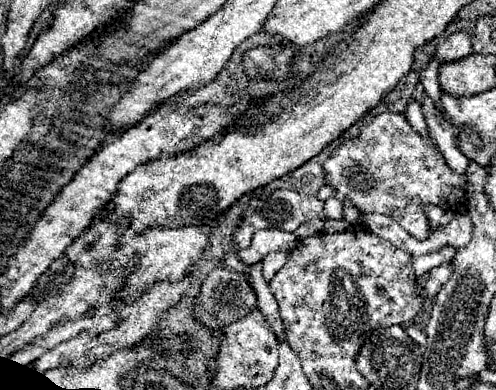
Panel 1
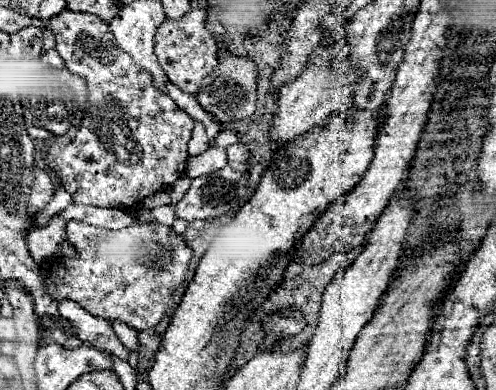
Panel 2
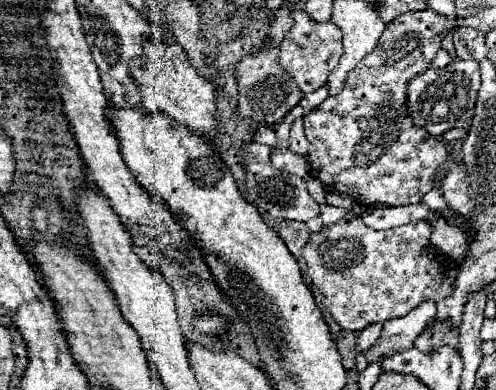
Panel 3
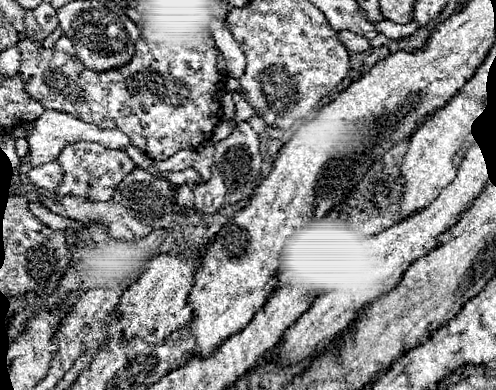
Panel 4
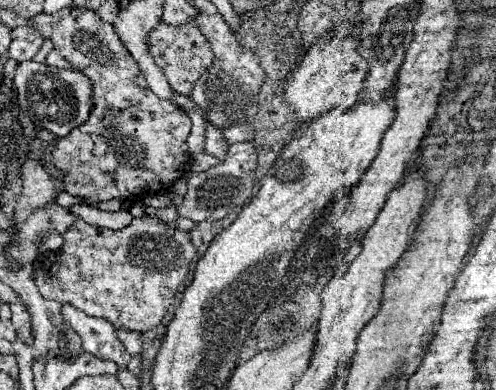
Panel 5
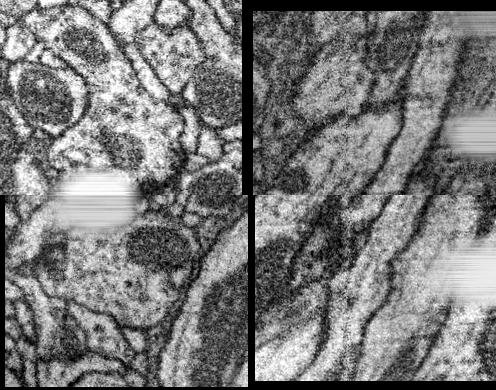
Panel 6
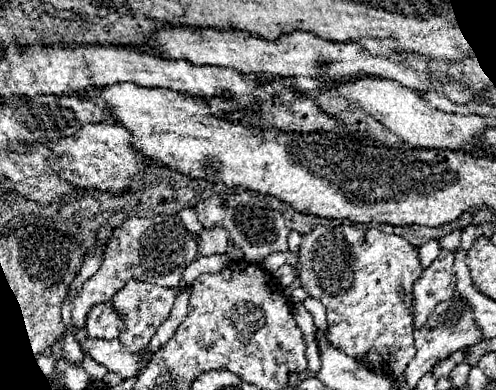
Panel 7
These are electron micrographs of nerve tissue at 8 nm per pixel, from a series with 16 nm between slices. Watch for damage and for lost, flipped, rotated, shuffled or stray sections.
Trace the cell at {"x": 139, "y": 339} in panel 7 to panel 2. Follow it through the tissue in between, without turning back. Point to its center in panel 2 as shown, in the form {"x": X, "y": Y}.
{"x": 185, "y": 49}

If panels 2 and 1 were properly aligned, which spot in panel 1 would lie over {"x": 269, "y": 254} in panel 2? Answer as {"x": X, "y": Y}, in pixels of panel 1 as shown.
{"x": 252, "y": 132}

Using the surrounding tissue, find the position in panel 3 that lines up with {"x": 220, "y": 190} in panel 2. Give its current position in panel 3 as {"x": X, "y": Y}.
{"x": 275, "y": 190}

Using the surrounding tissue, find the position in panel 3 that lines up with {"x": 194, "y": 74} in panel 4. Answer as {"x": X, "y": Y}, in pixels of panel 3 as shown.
{"x": 378, "y": 177}

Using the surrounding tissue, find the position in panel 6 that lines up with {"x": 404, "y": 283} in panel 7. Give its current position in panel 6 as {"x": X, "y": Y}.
{"x": 116, "y": 307}

